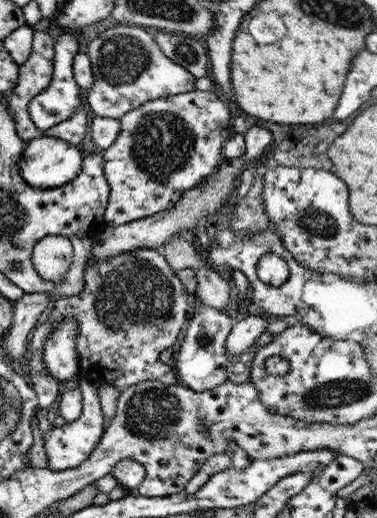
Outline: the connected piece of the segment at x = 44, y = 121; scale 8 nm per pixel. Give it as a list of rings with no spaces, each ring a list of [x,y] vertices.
[[[60,30],[54,33],[54,63],[53,75],[49,87],[46,87],[39,95],[36,95],[28,105],[28,112],[35,123],[35,127],[40,130],[51,130],[66,121],[66,119],[75,118],[77,112],[82,108],[80,102],[80,90],[73,75],[73,59],[79,49],[78,35],[75,32],[64,32]]]

